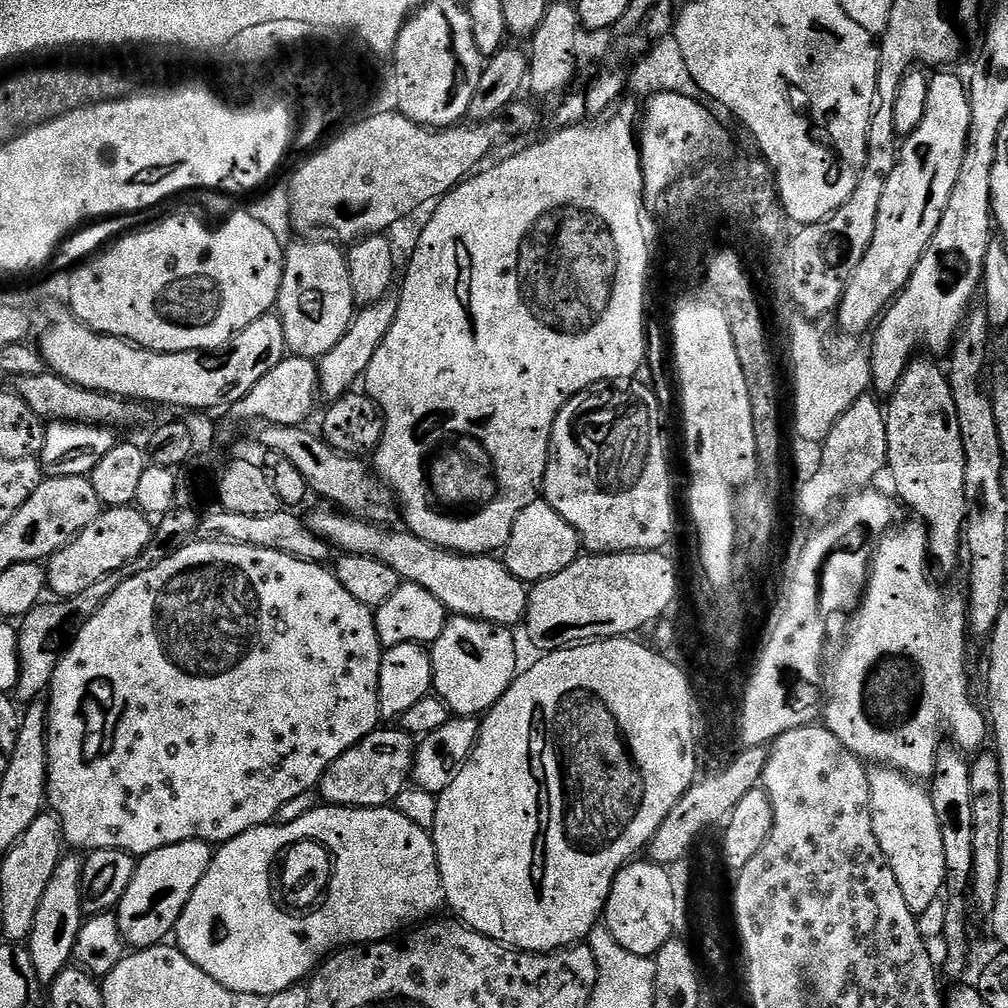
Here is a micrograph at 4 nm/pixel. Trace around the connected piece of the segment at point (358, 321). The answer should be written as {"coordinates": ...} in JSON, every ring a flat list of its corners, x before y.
{"coordinates":[[385,298,376,304,361,307,352,317,352,325,346,330,346,334,327,354,319,357,318,371,320,373,319,395,325,401,337,400,345,396,347,392,357,387,358,381,363,377,364,371,370,366,370,358,378,351,378,346,390,334,390,326,394,326,394,318,398,314,398,299]]}

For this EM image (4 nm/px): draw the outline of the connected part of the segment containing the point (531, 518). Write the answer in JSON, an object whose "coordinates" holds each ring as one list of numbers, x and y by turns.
{"coordinates":[[537,498,514,518,514,526,510,530,510,538,502,549,502,563,510,570,514,578,523,580,531,586,537,580,545,580,573,564,581,555,580,536,571,528,566,520,548,505,547,500]]}

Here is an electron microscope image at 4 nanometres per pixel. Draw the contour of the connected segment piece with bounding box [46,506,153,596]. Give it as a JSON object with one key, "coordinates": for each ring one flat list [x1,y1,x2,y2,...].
{"coordinates":[[105,507,86,530,73,538,62,550,58,550,46,561,46,588,56,596,80,596,87,588,95,586,99,580,107,578,111,572,127,566,148,548,152,540,153,521,139,508]]}

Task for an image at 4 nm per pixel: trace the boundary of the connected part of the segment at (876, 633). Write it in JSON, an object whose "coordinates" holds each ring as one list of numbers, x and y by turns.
{"coordinates":[[913,522,913,524,897,523,895,527,879,537,874,551,870,556,870,567,866,577,866,587,862,593,862,599,859,601,860,609,856,612,856,617,852,620,852,625,848,628,848,641,844,644,844,649,836,656,836,665,832,669,827,669,826,684,828,680,828,701,822,704,822,724,823,727,829,728,842,742,842,746,847,748,861,760,871,762,876,766,885,768,896,768,904,773,905,776,913,778,931,777,934,766,936,765,936,751,942,746,940,740,944,732,952,735,951,743,959,748,964,754,975,753,977,750,985,747,984,739,989,739,990,724,986,719,985,713,978,705,972,701,972,692,968,689,968,640,970,641,970,629,968,627,968,606,963,599,956,596,944,596,928,581,930,577,929,569,926,565,929,563,928,558,928,532,923,524]]}

